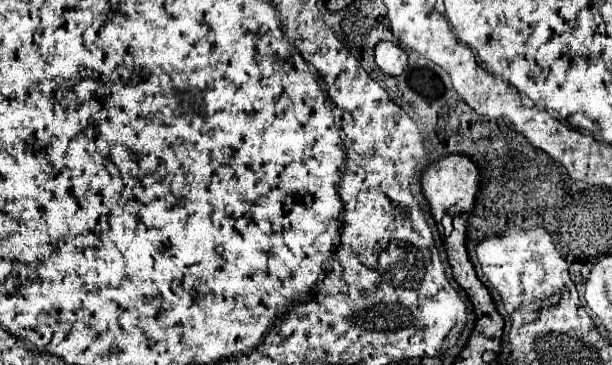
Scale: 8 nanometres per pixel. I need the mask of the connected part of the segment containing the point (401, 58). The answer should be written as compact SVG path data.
M381 41L375 47L375 63L387 75L401 75L407 67L407 53L391 41Z

